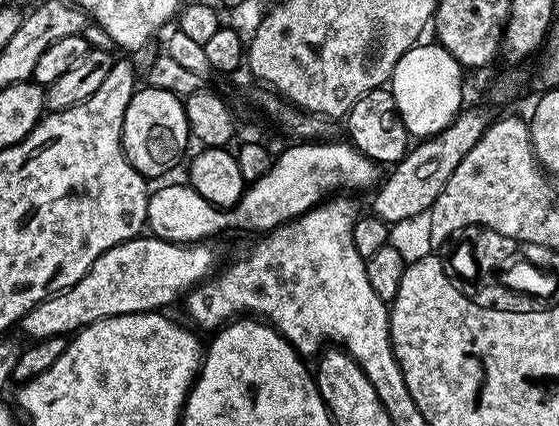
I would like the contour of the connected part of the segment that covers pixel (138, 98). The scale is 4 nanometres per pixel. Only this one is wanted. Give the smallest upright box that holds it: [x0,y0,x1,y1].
[122,86,191,177]

